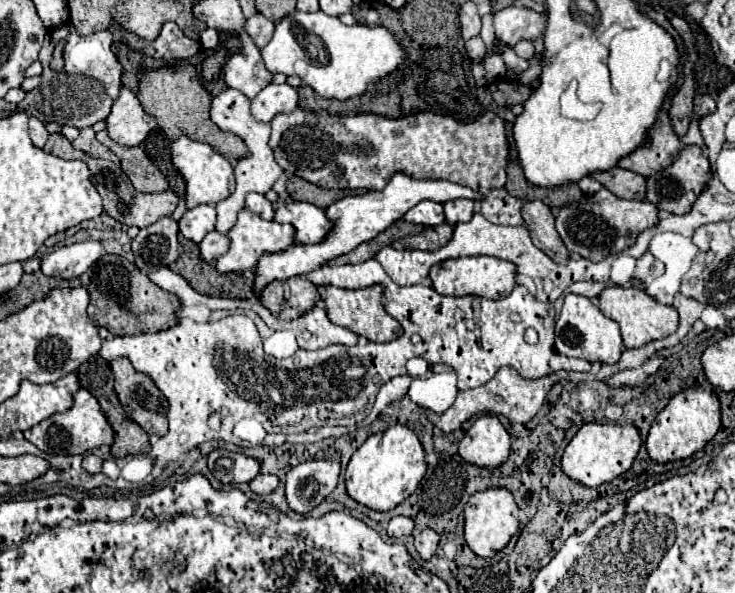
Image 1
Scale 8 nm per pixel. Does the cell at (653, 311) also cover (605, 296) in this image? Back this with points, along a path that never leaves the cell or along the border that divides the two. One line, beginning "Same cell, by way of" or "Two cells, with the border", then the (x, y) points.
Same cell, by way of (630, 305)

